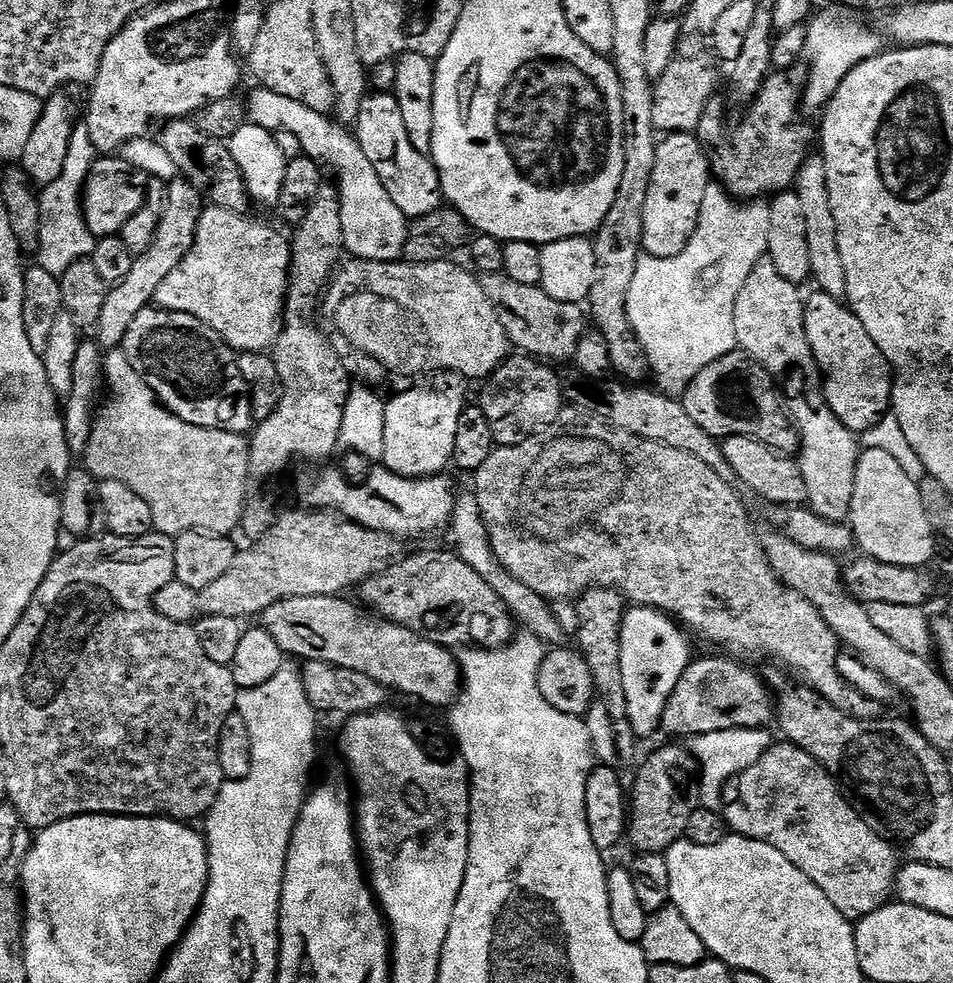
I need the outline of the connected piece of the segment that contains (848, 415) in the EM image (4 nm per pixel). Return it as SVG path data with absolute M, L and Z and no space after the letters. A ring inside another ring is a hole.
M819 290L813 293L804 300L804 333L808 350L812 353L812 363L818 372L820 367L822 391L838 422L851 432L862 434L889 415L893 377L870 334L866 334L862 322L858 322L847 303Z

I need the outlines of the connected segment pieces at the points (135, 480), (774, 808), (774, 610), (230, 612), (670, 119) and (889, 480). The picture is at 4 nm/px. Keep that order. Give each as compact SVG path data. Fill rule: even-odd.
M108 350L103 353L102 384L106 392L108 388L108 401L105 404L103 401L95 413L92 429L90 430L90 440L86 442L86 450L82 454L82 464L83 467L88 469L88 473L96 477L97 481L117 480L118 482L126 482L126 486L130 486L130 490L134 490L134 494L138 494L138 498L144 499L146 506L150 506L150 514L154 514L152 526L157 533L173 538L182 535L184 532L205 532L207 536L231 537L233 535L232 531L237 531L240 528L240 519L244 516L246 497L250 492L250 489L248 489L248 480L250 481L248 471L249 441L244 436L226 430L203 428L202 426L194 426L190 422L182 422L182 418L178 418L171 410L165 408L157 400L156 395L144 385L144 381L134 370L132 361L126 358L126 354L122 350Z
M773 743L754 766L728 783L722 797L722 815L725 825L735 835L766 842L774 846L774 850L786 854L786 858L790 858L790 862L794 862L794 866L798 866L798 870L802 870L802 874L806 874L806 878L810 878L810 882L814 882L814 886L818 886L850 921L859 922L862 917L876 912L889 903L893 895L898 863L892 857L892 845L862 822L851 804L838 794L838 785L828 771L798 746Z
M565 410L560 413L560 419L553 422L549 428L531 436L526 442L514 446L497 446L492 449L490 458L482 462L482 466L474 474L474 491L478 506L481 507L481 517L489 532L494 554L498 562L523 585L534 590L549 602L556 600L575 601L590 588L610 588L620 593L625 601L641 608L655 608L675 618L685 629L693 628L700 636L705 636L712 644L717 644L725 653L733 657L753 656L756 660L781 660L788 668L793 668L801 676L807 687L813 688L822 698L826 698L837 708L849 712L851 716L876 718L881 715L880 704L863 696L856 688L848 685L846 677L840 673L836 659L842 653L842 645L837 640L834 630L826 626L826 622L809 600L802 598L794 590L790 590L774 574L769 566L764 548L760 544L760 536L752 536L752 524L748 521L748 512L740 501L738 493L732 489L729 481L721 478L718 473L702 458L694 458L694 454L686 454L686 450L674 450L674 446L662 446L658 442L650 442L646 438L638 438L634 434L626 434L622 430L610 427L595 416L579 410Z
M335 510L284 511L272 524L270 532L255 539L252 546L239 549L229 569L215 582L204 587L196 595L196 610L200 616L240 618L259 617L268 606L286 598L310 598L311 596L340 596L347 588L355 589L367 576L380 572L393 559L393 537L385 532L371 532L352 520L347 520Z
M707 51L697 56L677 55L675 60L666 66L664 73L654 81L654 126L657 133L671 134L674 132L695 133L702 118L709 111L708 103L716 92L717 61Z
M886 450L861 451L848 525L857 547L876 561L901 568L925 567L933 561L936 535L922 508L919 483L909 478Z

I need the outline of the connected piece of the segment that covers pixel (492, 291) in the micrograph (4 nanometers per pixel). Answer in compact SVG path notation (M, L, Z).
M503 274L484 276L482 280L486 298L499 313L502 326L508 335L509 345L521 353L527 354L537 361L548 360L571 361L575 347L586 332L586 312L581 305L570 302L558 302L558 298L550 298L539 286L522 286L522 282L514 282Z

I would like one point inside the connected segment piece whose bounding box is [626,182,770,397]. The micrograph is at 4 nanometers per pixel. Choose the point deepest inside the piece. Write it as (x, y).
(681, 310)

